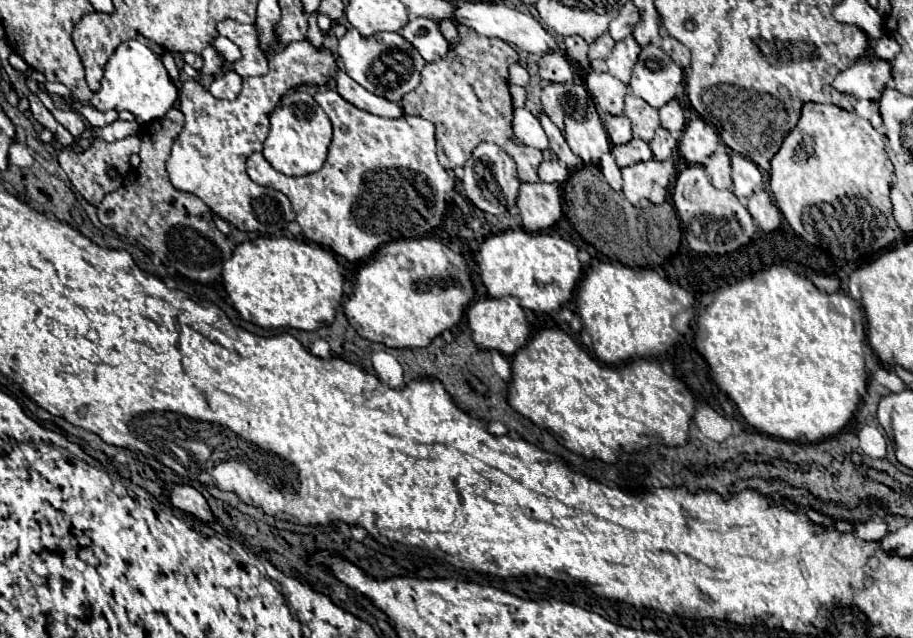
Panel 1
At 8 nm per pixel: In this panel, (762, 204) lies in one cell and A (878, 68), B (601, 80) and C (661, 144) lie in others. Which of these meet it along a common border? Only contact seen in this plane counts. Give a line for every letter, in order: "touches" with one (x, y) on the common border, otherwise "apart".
A: apart
B: apart
C: apart

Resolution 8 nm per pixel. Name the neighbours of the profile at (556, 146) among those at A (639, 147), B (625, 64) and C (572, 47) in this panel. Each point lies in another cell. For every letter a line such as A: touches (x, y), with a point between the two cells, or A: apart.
A: apart
B: apart
C: apart

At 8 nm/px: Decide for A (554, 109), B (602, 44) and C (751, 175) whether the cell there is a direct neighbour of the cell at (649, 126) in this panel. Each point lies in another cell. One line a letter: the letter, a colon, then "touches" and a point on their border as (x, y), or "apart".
A: apart
B: apart
C: apart

